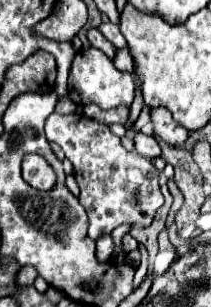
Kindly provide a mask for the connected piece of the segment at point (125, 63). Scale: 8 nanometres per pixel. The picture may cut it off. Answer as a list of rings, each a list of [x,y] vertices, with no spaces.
[[[120,49],[114,57],[114,65],[116,69],[120,71],[128,71],[128,73],[134,73],[134,65],[132,65],[132,55],[128,49]]]

